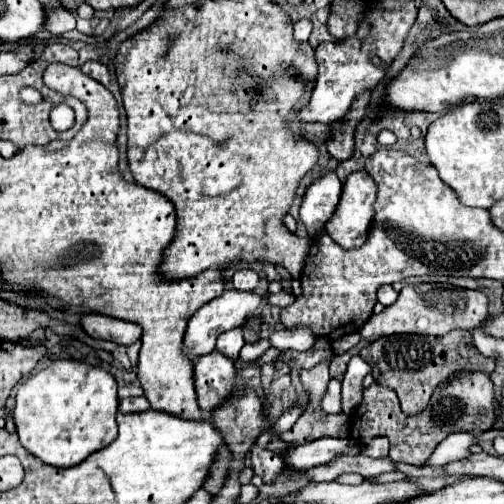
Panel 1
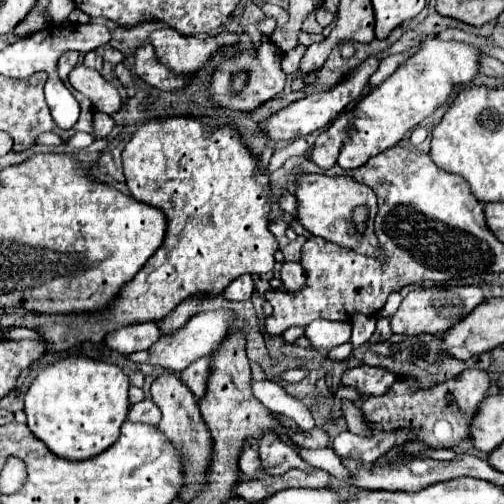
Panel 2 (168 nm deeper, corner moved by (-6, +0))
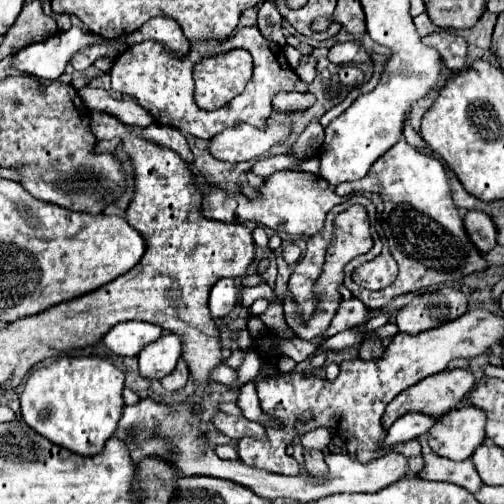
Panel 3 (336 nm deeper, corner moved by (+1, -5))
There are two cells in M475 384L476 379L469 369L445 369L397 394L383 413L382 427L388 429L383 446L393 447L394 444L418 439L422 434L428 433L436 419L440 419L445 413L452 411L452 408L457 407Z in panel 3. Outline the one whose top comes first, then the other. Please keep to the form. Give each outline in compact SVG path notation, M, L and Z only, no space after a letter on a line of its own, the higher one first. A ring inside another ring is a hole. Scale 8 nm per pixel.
M445 369L433 376L428 376L417 384L403 390L397 394L387 405L382 417L382 427L389 429L396 420L400 419L408 412L420 412L422 414L433 416L433 419L440 419L445 413L452 411L452 408L461 403L470 390L474 388L476 379L469 369Z
M408 412L396 420L389 427L387 437L383 441L384 447L393 447L394 444L405 443L408 440L419 438L431 430L436 419L420 412Z

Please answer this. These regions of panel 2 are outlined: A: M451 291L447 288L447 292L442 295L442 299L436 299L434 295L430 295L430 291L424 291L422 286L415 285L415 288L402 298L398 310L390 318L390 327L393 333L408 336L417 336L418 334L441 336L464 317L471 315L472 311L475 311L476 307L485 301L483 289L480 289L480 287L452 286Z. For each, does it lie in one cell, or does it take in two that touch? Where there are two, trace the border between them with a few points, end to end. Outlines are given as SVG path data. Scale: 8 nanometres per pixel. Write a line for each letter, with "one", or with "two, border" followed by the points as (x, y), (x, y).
A: one

